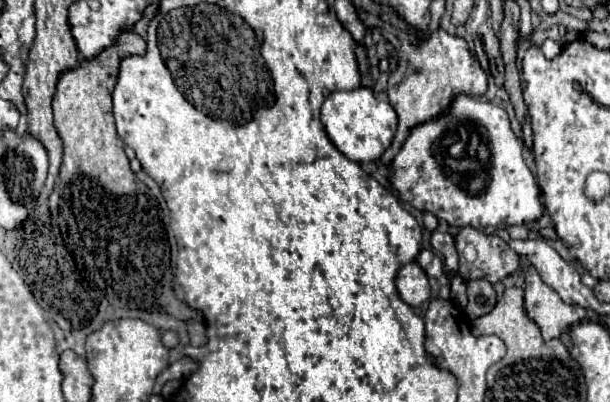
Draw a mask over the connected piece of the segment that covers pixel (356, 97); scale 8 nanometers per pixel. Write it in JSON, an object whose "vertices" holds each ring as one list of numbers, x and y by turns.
{"vertices":[[359,87,353,91,331,93,321,107,321,123,333,145,351,161,375,161,391,145,397,131,397,115,389,103,377,101,373,91]]}

